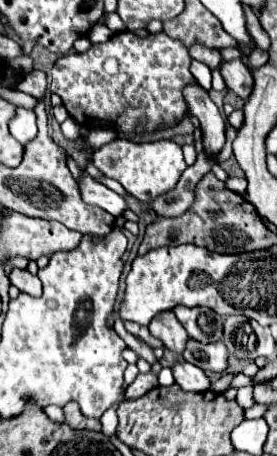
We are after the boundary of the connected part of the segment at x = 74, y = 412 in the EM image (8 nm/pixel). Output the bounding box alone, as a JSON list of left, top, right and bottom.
[65,402,101,432]

